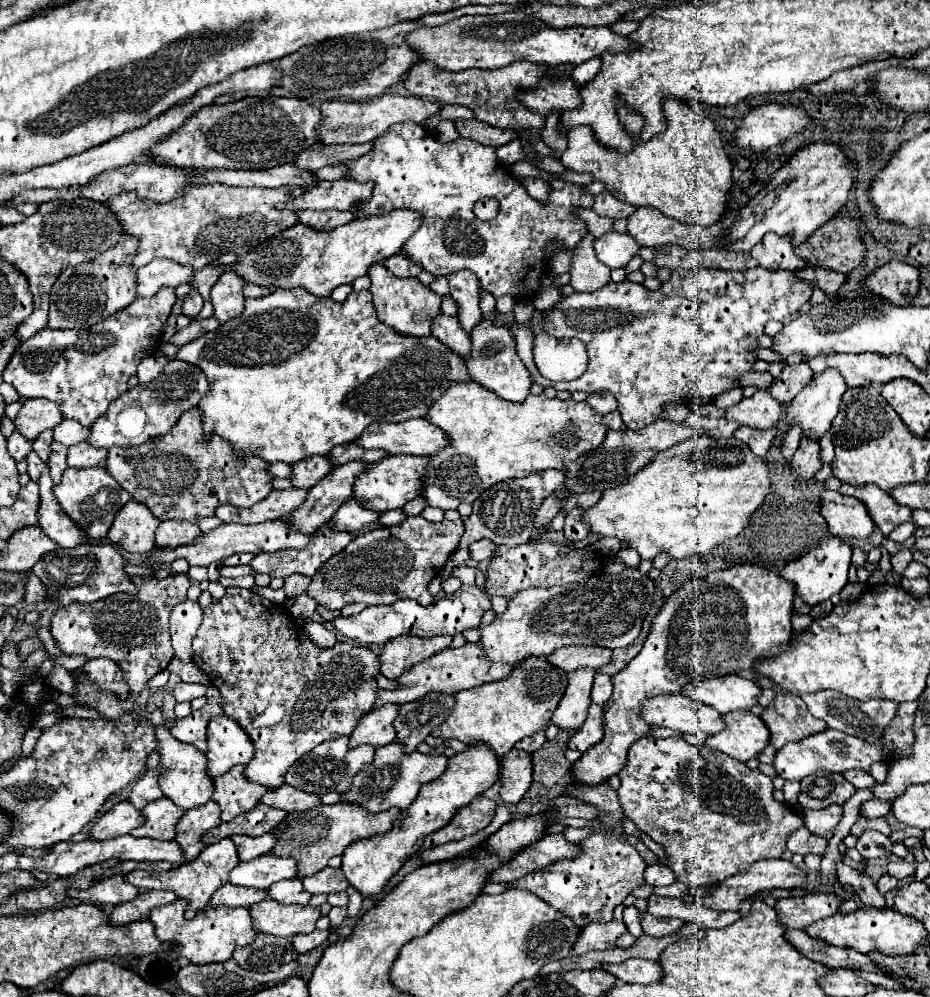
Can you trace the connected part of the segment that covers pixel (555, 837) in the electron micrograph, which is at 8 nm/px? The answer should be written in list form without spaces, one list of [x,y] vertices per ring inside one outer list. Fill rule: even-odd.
[[[546,834],[534,844],[516,852],[516,856],[504,862],[498,870],[488,876],[488,882],[514,882],[528,872],[536,872],[538,868],[546,868],[548,864],[564,858],[574,858],[580,854],[578,844],[566,842],[562,834]]]

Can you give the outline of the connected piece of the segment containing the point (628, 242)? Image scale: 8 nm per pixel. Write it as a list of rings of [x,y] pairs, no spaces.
[[[606,232],[594,242],[598,260],[610,268],[624,268],[638,254],[638,248],[640,246],[632,236],[618,232]]]

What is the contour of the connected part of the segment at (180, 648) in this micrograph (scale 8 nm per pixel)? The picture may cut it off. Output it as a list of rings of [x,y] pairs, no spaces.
[[[180,602],[170,614],[170,634],[176,656],[182,662],[192,662],[192,638],[202,622],[202,608],[198,602]]]

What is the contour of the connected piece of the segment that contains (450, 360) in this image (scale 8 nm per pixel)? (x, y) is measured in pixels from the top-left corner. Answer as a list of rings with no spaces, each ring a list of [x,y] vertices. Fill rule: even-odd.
[[[296,288],[296,290],[274,290],[264,298],[246,298],[244,302],[244,312],[224,324],[220,324],[214,332],[206,332],[204,336],[184,344],[178,352],[178,358],[198,366],[204,376],[208,376],[208,394],[202,396],[198,410],[200,410],[200,418],[202,418],[202,428],[204,428],[204,440],[210,440],[212,434],[218,434],[222,440],[232,444],[234,456],[236,458],[248,458],[248,456],[260,456],[264,462],[272,464],[272,462],[286,462],[286,464],[294,464],[298,460],[310,458],[310,456],[324,456],[328,454],[336,444],[348,444],[354,438],[358,438],[364,428],[368,424],[374,422],[404,422],[410,418],[422,418],[426,408],[444,392],[444,388],[450,382],[468,382],[470,376],[466,372],[466,364],[462,362],[460,356],[456,356],[450,348],[446,348],[440,340],[428,336],[428,338],[412,338],[412,336],[400,336],[396,334],[392,328],[388,328],[386,324],[382,324],[376,318],[376,310],[372,303],[372,294],[368,290],[362,292],[350,292],[348,298],[340,304],[334,302],[332,298],[316,298],[312,296],[308,290],[304,288]]]

